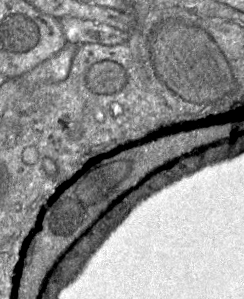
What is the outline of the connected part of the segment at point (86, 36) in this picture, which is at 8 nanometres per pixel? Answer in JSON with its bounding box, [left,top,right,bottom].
[59,16,130,45]

